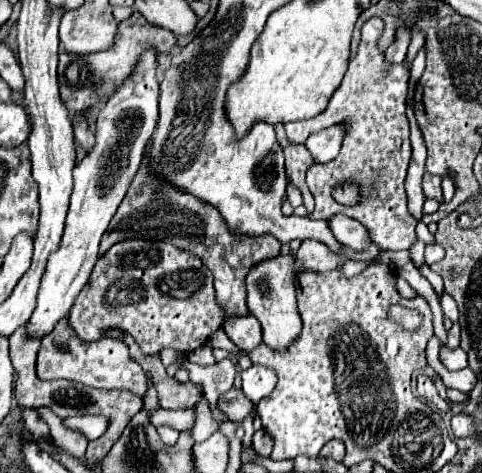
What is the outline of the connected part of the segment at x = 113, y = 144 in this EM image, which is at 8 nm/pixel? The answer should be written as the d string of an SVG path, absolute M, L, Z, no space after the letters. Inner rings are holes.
M149 47L139 63L133 67L131 75L115 89L105 107L97 117L97 145L91 153L85 155L73 171L73 193L71 205L65 221L65 231L59 249L49 257L47 271L41 279L41 289L37 295L37 307L29 319L29 335L43 337L47 335L59 319L63 319L79 291L91 277L93 265L99 259L99 241L109 227L111 217L115 215L119 203L123 201L131 179L135 177L143 149L151 139L157 125L157 51Z

